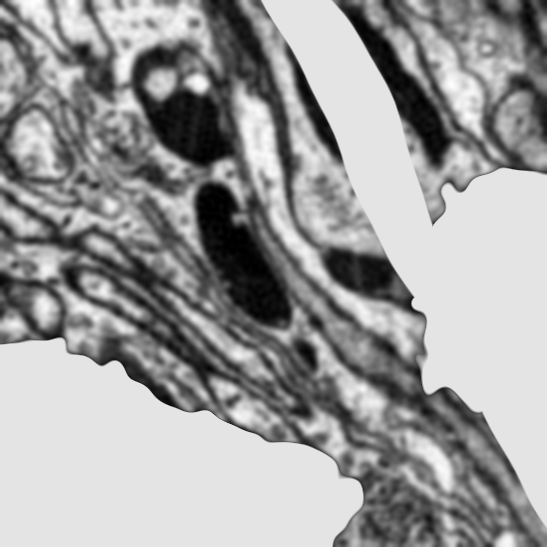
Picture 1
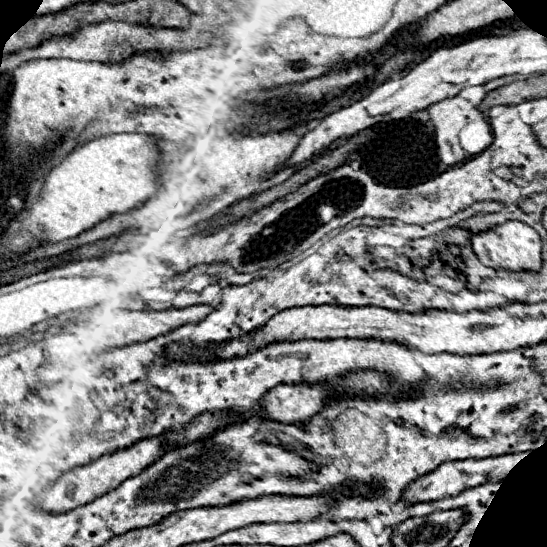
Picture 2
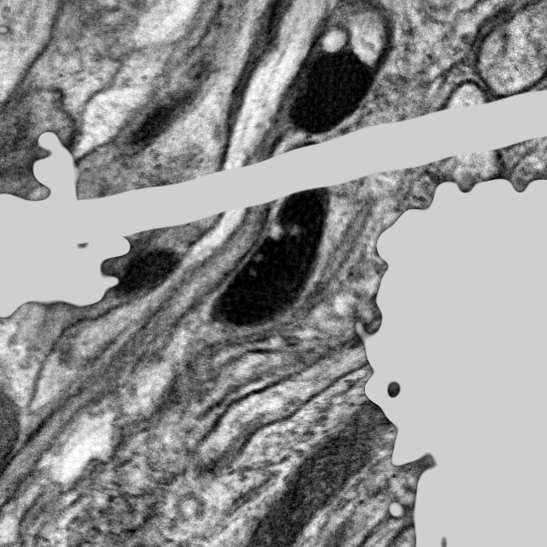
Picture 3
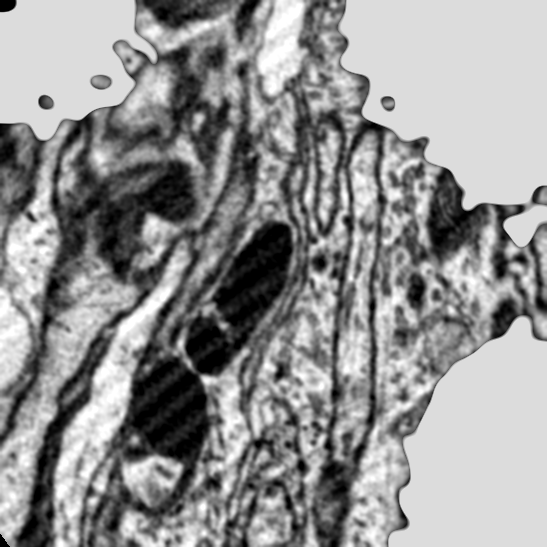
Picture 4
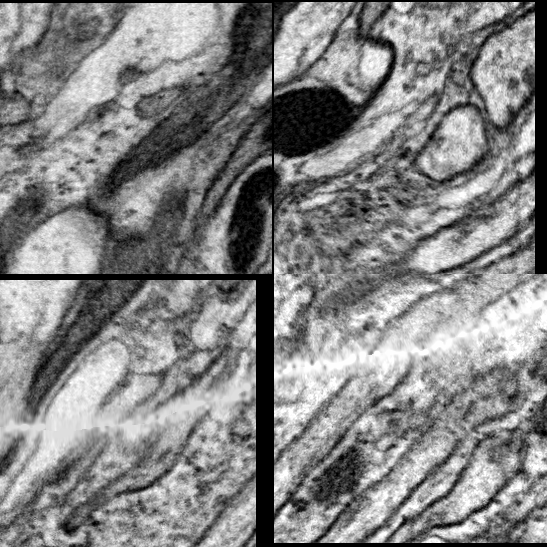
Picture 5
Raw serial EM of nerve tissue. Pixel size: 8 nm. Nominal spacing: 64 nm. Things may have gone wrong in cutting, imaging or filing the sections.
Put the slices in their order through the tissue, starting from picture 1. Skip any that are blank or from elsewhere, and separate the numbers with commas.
1, 3, 4, 2, 5

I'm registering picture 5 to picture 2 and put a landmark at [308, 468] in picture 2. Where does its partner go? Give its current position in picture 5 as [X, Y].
[421, 416]

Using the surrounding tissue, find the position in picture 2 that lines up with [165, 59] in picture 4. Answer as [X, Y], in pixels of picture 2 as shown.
[52, 194]

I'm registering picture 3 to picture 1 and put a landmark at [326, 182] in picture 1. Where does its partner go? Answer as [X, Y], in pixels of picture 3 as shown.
[184, 146]

